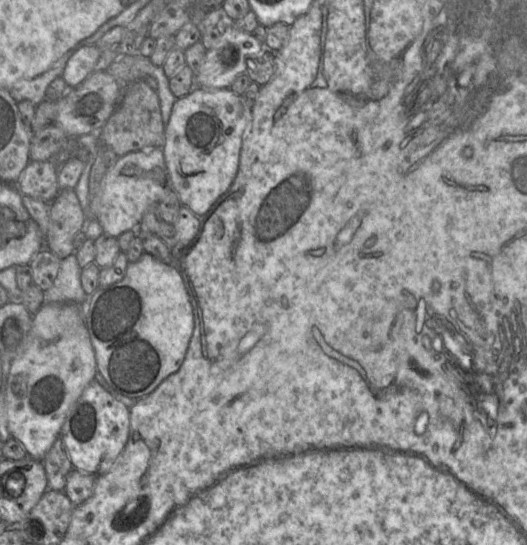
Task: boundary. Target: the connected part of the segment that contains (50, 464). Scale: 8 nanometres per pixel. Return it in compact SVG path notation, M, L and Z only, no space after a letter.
M59 436L43 459L48 488L64 491L68 474L73 470L67 447Z

